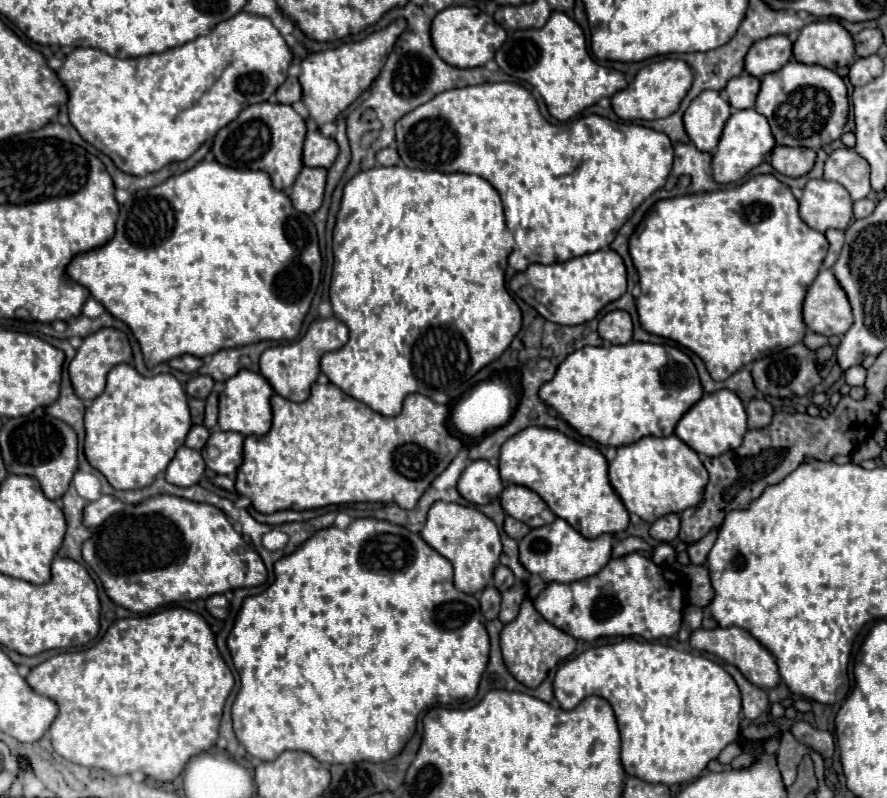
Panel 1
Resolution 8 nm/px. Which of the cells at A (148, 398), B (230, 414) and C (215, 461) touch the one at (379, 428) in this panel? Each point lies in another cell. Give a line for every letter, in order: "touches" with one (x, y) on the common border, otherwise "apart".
A: apart
B: touches (271, 422)
C: touches (242, 457)

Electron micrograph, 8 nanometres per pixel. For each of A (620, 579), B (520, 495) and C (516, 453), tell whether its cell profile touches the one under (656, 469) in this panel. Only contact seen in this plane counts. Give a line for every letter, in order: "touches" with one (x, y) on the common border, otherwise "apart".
A: apart
B: apart
C: touches (616, 491)

